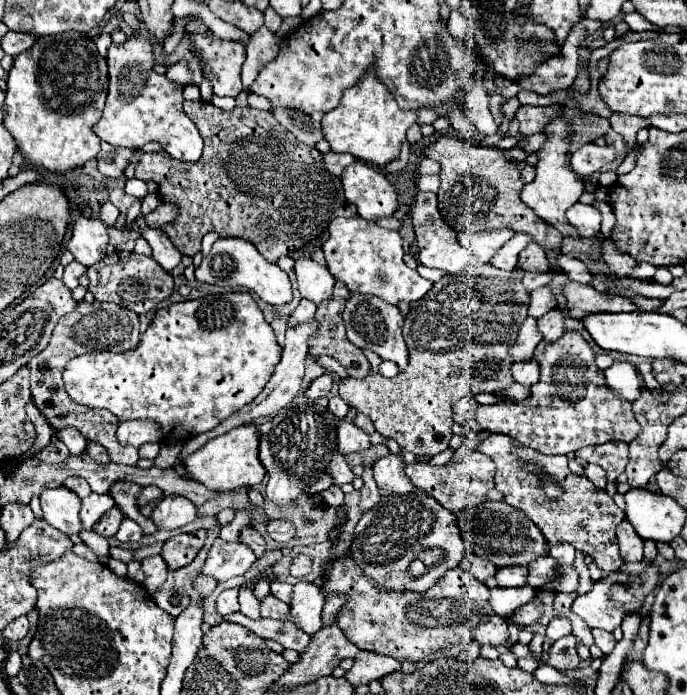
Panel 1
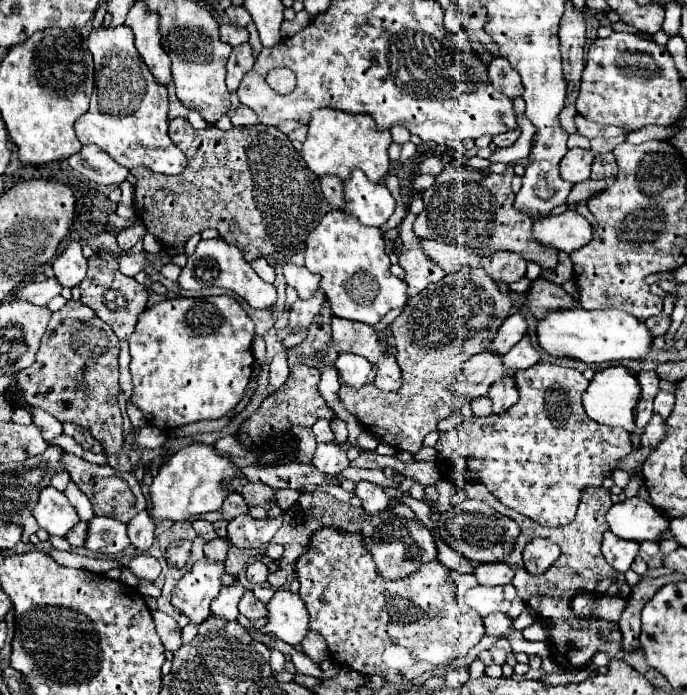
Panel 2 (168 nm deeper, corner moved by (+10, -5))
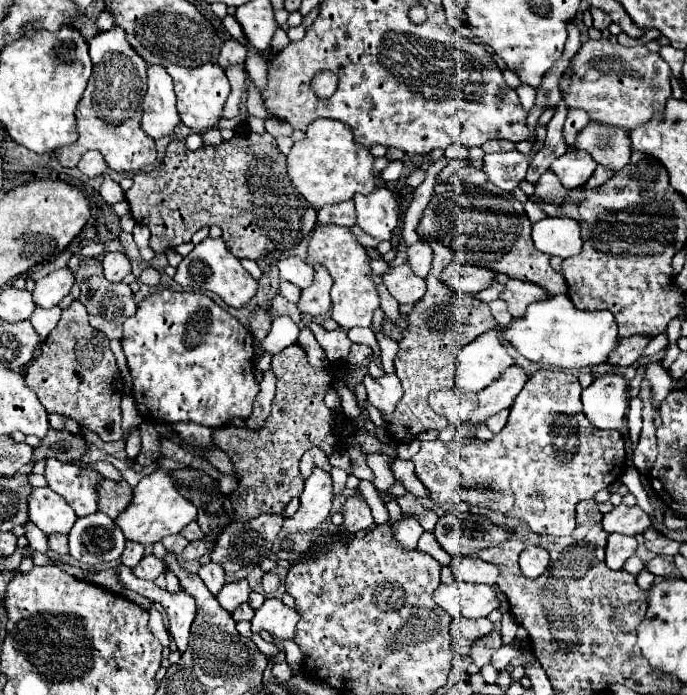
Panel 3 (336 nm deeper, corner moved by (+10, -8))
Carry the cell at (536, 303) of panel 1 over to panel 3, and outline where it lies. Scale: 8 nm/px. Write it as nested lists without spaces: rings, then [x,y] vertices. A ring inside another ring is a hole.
[[[490,329],[460,351],[456,393],[478,393],[514,365],[498,335],[498,329]]]

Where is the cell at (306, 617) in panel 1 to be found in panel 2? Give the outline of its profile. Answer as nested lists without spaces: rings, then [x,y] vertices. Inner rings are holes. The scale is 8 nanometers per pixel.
[[[276,590],[268,602],[268,624],[264,630],[292,646],[300,644],[308,634],[308,610],[302,598],[290,590]]]

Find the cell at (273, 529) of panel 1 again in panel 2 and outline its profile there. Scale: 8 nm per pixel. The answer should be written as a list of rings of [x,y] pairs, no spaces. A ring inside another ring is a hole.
[[[236,516],[228,524],[228,538],[238,548],[260,548],[266,546],[274,534],[280,530],[282,518],[262,518],[256,520],[252,516]]]

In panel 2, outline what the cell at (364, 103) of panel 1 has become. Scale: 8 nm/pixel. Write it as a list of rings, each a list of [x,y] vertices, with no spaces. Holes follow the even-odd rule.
[[[320,108],[312,114],[312,120],[308,124],[308,136],[304,140],[302,156],[316,176],[334,174],[346,180],[354,168],[360,168],[370,182],[380,182],[388,172],[390,144],[392,144],[390,130],[378,130],[372,116]]]

